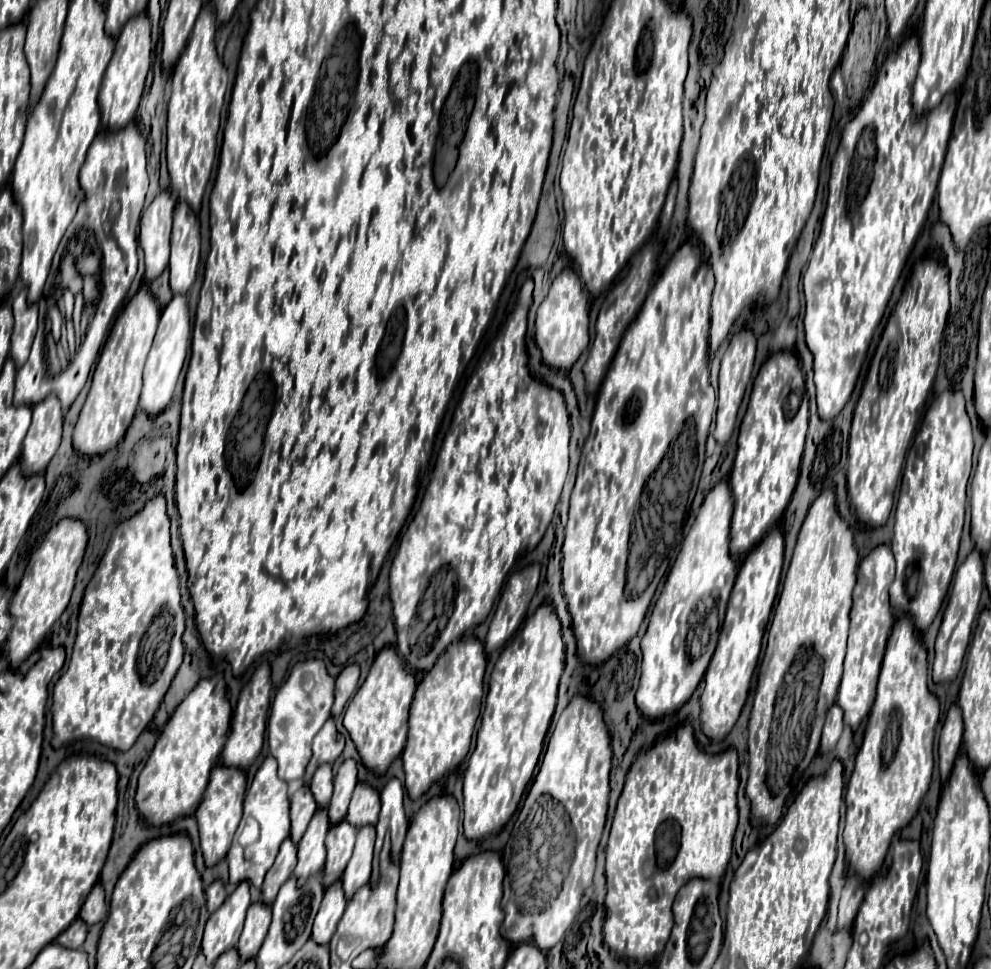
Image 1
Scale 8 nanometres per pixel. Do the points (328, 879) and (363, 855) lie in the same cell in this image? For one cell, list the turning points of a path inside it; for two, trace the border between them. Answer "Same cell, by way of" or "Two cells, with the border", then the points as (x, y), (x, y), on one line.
Two cells, with the border (339, 883), (351, 860), (358, 830)

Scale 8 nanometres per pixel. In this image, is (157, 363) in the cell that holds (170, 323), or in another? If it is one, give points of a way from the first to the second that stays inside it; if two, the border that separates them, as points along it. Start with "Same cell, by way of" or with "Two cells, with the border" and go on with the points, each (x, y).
Same cell, by way of (154, 362)

